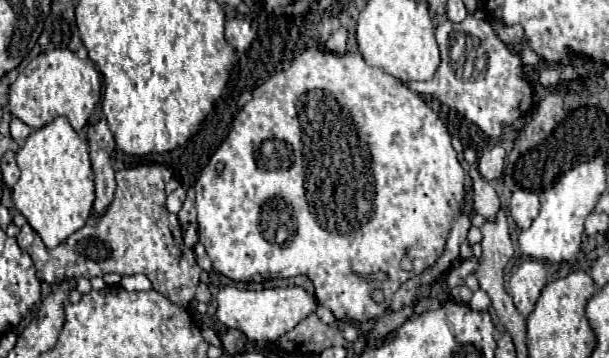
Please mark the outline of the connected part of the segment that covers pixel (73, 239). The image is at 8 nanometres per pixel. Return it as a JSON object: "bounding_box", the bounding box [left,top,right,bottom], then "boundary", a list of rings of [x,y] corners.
{"bounding_box":[37,163,201,308],"boundary":[[[157,163],[115,172],[117,188],[113,202],[109,204],[105,214],[103,216],[91,214],[83,228],[73,232],[55,250],[47,250],[45,260],[37,262],[39,278],[45,280],[47,284],[61,284],[65,280],[75,280],[79,276],[95,278],[109,272],[117,272],[119,276],[145,274],[151,280],[153,288],[159,290],[163,296],[167,296],[173,304],[179,304],[183,308],[191,306],[195,288],[199,284],[201,268],[197,264],[193,248],[185,244],[181,248],[183,242],[181,224],[177,216],[169,214],[169,210],[165,207],[167,197],[165,186],[172,177],[173,171],[170,168]]]}

